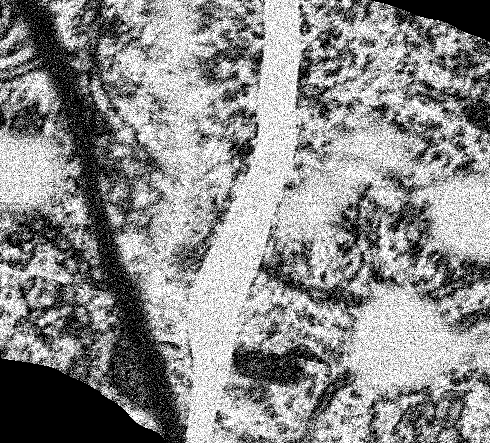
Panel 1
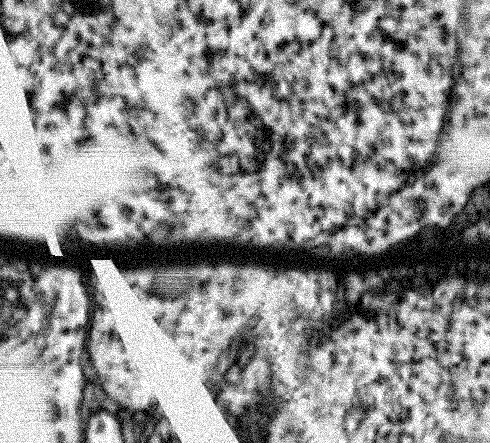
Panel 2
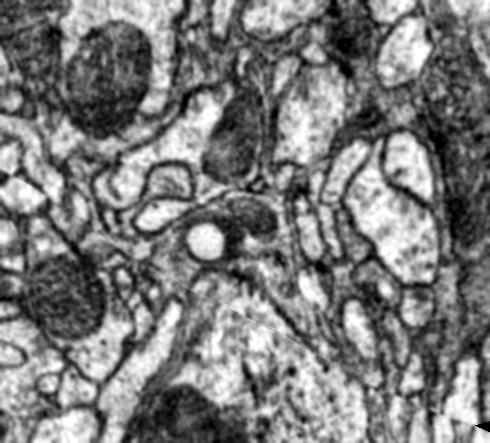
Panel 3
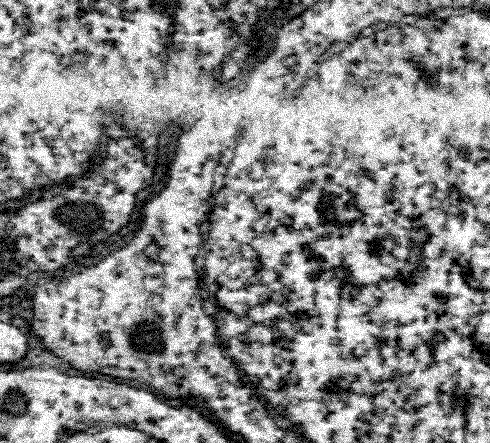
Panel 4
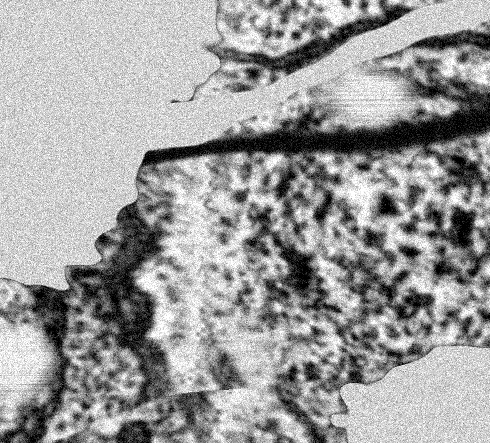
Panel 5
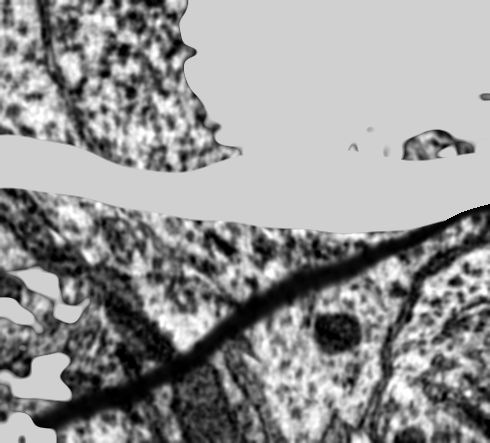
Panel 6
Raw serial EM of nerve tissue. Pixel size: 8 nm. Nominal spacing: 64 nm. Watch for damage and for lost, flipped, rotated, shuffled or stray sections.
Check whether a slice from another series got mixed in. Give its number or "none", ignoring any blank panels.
3

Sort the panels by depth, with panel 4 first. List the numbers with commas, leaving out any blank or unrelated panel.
4, 2, 5, 6, 1

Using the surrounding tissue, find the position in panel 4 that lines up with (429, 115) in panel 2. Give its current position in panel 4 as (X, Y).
(366, 51)

